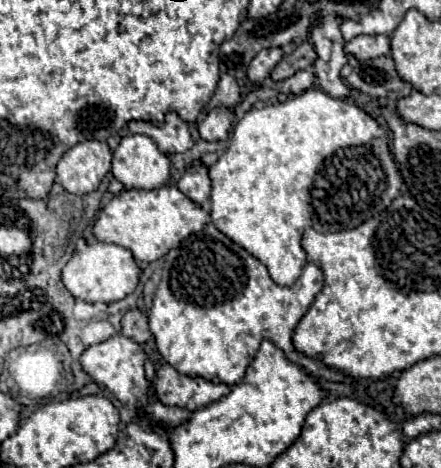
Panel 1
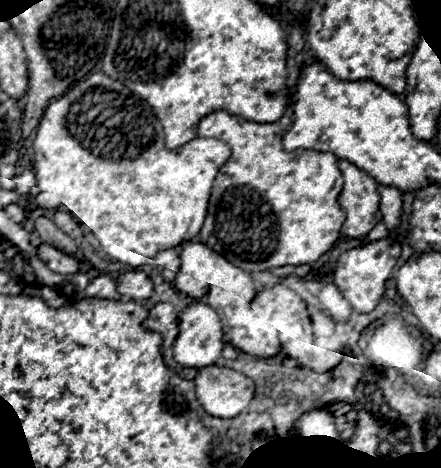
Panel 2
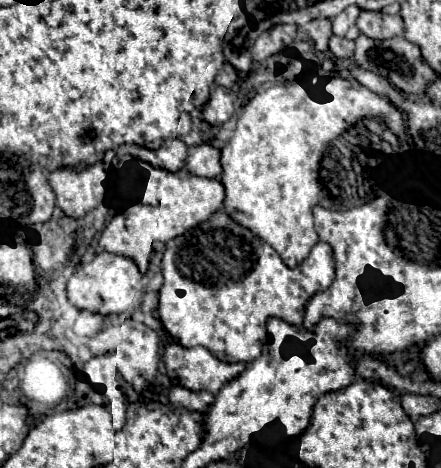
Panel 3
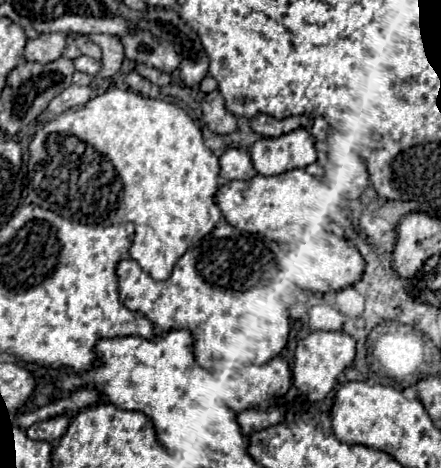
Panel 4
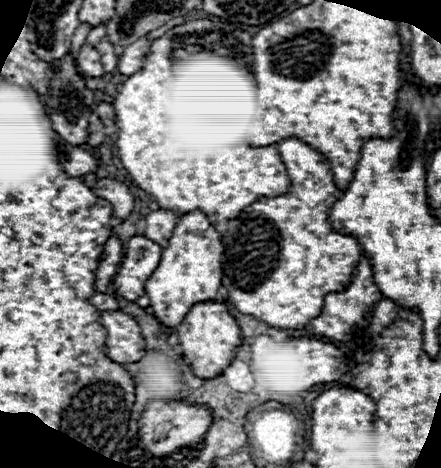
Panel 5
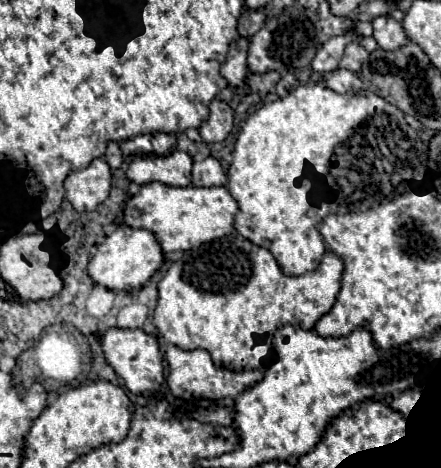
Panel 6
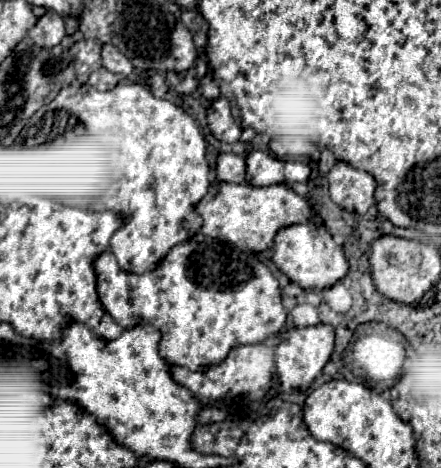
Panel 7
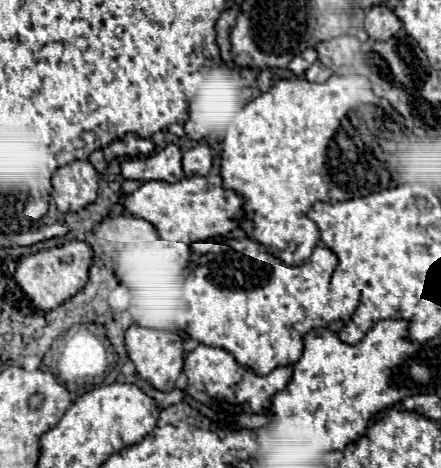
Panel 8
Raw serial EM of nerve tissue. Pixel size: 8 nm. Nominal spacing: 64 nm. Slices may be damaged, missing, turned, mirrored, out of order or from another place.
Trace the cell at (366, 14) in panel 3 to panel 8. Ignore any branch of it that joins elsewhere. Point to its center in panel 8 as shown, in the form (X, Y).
(381, 24)

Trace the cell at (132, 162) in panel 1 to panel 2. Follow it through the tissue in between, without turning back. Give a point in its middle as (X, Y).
(198, 343)

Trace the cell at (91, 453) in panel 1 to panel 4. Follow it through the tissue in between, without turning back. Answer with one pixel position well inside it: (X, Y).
(376, 416)

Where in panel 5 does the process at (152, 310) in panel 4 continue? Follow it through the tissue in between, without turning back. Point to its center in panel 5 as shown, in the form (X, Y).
(282, 256)

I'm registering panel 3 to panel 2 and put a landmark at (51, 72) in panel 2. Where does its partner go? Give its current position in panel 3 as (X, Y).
(425, 129)

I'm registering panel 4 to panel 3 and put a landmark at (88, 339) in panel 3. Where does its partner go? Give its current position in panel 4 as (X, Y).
(353, 317)

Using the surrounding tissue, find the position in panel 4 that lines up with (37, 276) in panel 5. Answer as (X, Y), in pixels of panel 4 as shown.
(314, 61)

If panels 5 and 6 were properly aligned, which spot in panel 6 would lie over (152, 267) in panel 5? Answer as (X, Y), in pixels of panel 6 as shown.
(164, 183)

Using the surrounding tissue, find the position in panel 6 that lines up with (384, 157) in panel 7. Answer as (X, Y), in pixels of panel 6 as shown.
(56, 157)

